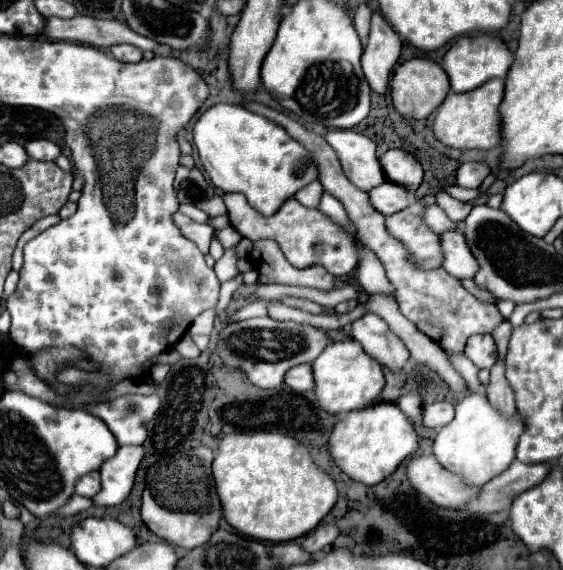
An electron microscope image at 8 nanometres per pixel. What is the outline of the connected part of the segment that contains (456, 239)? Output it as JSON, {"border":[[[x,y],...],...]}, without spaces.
{"border":[[[447,230],[441,234],[443,248],[443,268],[455,278],[471,278],[477,272],[477,260],[469,252],[465,244],[465,236],[461,230]]]}

